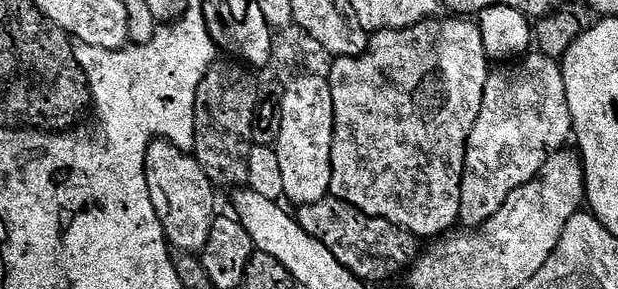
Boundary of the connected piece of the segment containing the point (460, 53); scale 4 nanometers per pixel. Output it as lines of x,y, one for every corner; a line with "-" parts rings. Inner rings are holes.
448,17
445,21
433,19
418,22
417,25
408,29
398,29
391,34
392,42
384,45
381,49
373,48
360,57
338,57
331,63
332,73
330,80
332,83
332,98
334,99
334,109
340,109
340,137
333,137
332,151
332,185
331,196
338,193
348,193
356,205
364,205
364,213
370,212
370,193
372,193
372,171
384,171
384,153
406,153
406,141
420,141
420,139
468,139
472,133
472,128
476,125
476,120
482,109
482,99
488,75
490,72
490,60
486,53
485,44
482,43
482,31
475,20
459,21
456,17

